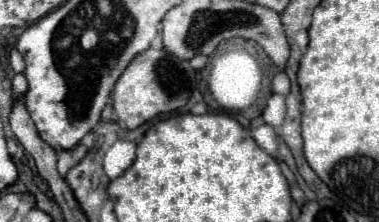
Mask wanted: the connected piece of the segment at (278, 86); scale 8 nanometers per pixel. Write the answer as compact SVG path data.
M278 72L274 76L274 80L272 80L272 92L274 94L282 94L282 96L286 96L290 92L290 80L288 80L288 76L284 72Z

